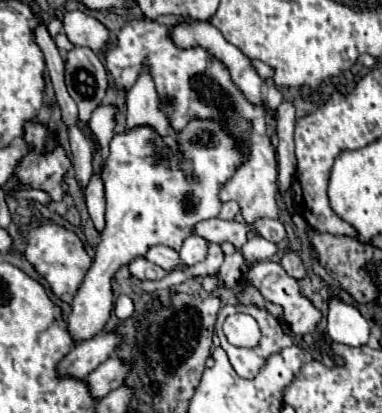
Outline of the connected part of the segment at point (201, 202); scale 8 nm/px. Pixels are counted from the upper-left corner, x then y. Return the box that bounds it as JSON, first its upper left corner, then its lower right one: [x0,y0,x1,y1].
[67,120,245,344]

